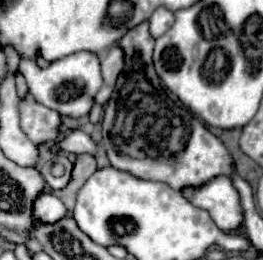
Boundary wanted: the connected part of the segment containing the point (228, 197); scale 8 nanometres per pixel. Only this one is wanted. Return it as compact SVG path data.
M216 176L202 188L186 188L184 196L190 196L194 206L208 210L222 232L236 232L244 222L240 194L228 176Z

